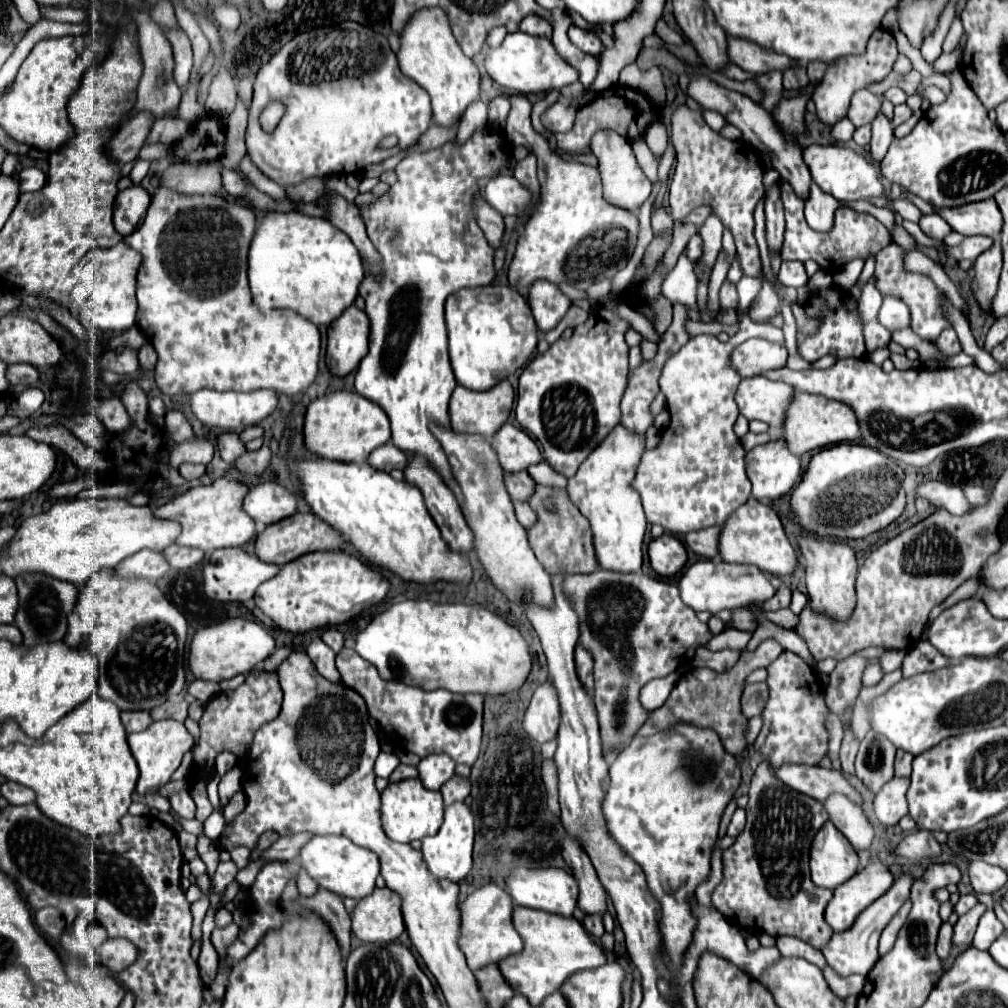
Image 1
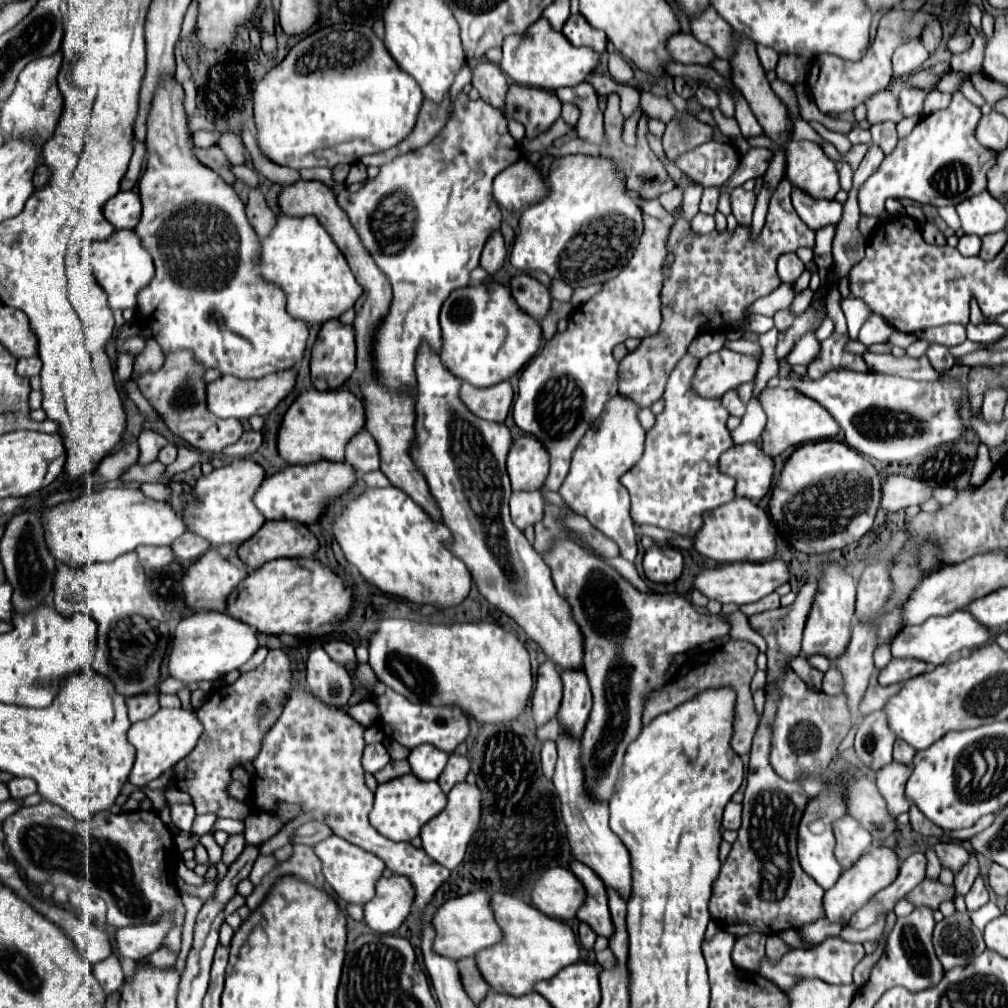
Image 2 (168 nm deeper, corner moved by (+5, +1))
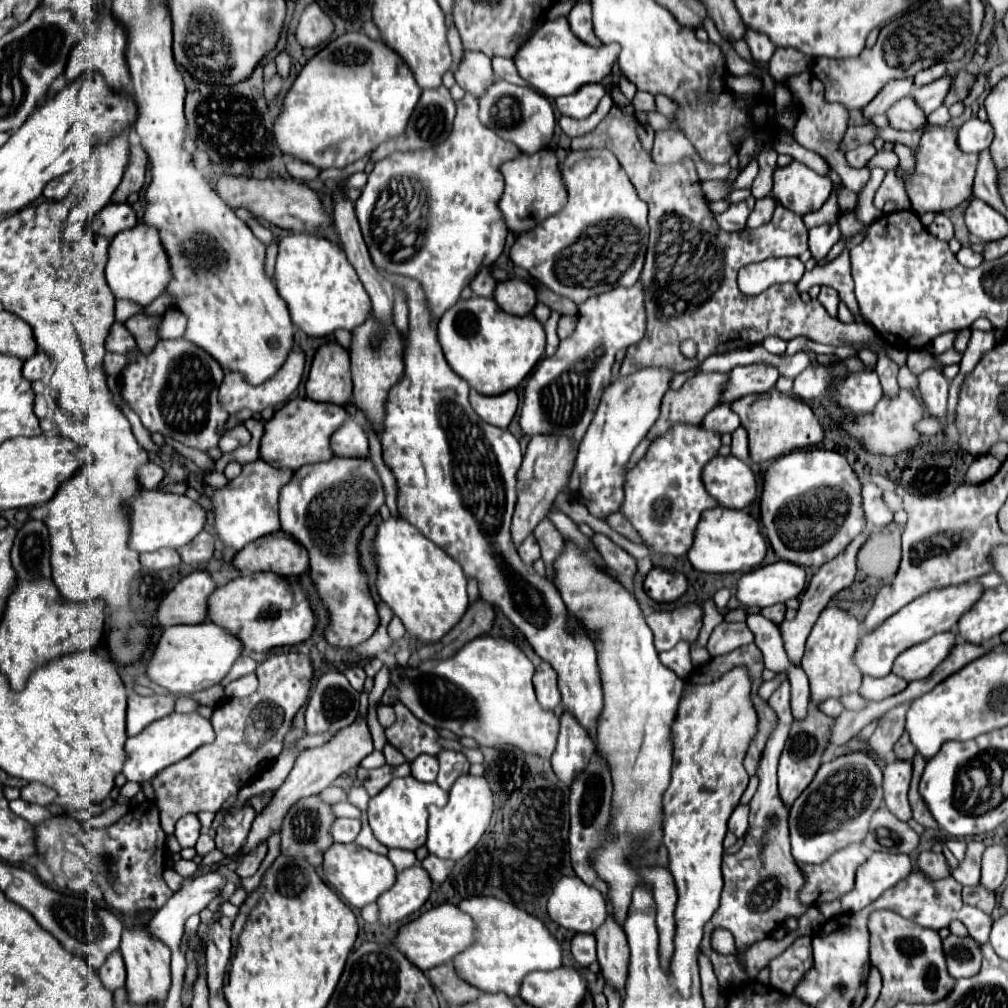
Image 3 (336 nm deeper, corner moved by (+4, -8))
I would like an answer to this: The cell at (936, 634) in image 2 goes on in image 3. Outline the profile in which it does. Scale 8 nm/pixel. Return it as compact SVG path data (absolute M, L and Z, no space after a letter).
M942 632L932 636L926 642L920 642L912 648L908 648L906 652L902 652L894 666L892 666L892 674L914 682L914 680L922 680L926 676L932 674L932 670L950 654L950 648L956 644L956 634L954 632Z

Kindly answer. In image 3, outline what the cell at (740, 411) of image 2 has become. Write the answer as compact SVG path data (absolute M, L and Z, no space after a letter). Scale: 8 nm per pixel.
M722 404L722 406L716 406L714 410L710 410L704 416L700 426L710 428L710 430L714 430L718 434L726 434L726 432L732 434L740 426L740 420L738 420L738 416L734 412L730 412L728 404Z

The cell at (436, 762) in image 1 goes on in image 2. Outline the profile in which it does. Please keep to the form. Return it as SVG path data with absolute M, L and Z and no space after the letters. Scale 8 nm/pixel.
M421 745L411 751L407 761L411 765L413 775L419 777L421 781L437 781L447 765L447 759L449 759L449 753L433 745Z

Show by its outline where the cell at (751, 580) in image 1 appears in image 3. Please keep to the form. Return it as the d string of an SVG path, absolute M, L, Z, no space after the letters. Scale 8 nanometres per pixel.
M778 560L744 574L736 586L736 596L744 606L772 606L798 598L806 586L806 572L798 564Z

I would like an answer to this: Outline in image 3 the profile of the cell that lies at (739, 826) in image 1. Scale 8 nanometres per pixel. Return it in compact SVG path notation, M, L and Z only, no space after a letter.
M738 804L738 808L732 812L732 816L728 820L728 830L736 838L742 838L746 834L746 828L748 828L748 806L746 804Z

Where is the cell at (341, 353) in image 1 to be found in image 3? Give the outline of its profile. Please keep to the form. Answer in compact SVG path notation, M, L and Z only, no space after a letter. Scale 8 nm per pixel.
M338 342L318 348L306 380L306 398L346 406L352 398L350 354Z

